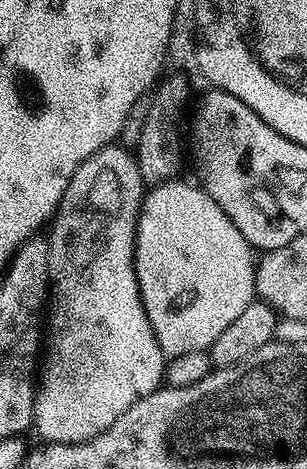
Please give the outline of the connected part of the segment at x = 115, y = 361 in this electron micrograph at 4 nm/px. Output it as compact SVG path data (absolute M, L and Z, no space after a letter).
M118 145L105 146L100 152L96 152L88 160L84 160L80 164L80 168L76 168L76 172L60 200L58 212L54 215L52 225L49 227L49 230L51 230L50 234L48 233L50 244L47 266L48 325L44 330L44 353L40 358L40 373L36 378L36 389L33 391L34 417L32 426L38 429L40 437L46 438L42 440L50 444L56 442L87 442L96 436L100 436L109 426L116 424L116 420L120 420L120 416L124 416L124 412L128 412L128 408L132 408L132 404L136 404L142 398L147 398L149 394L159 389L164 382L164 355L156 336L152 332L148 312L142 303L138 277L134 267L134 241L138 235L138 215L144 197L144 183L138 171L135 155L131 151L129 154L124 147Z

